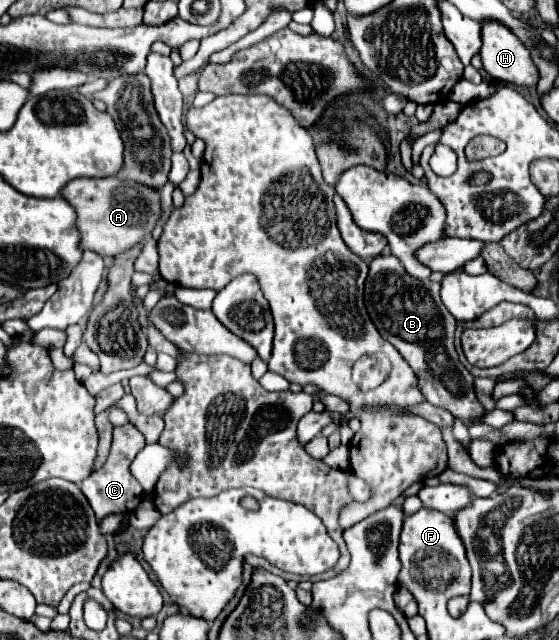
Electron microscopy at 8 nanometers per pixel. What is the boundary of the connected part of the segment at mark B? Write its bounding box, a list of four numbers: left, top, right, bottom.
[365,254,483,424]

